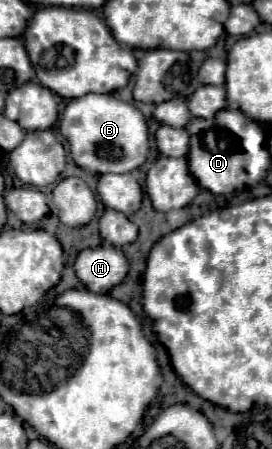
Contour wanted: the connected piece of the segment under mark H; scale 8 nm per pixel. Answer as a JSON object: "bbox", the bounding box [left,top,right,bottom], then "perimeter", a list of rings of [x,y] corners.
{"bbox":[73,241,129,294],"perimeter":[[[103,241],[97,248],[81,250],[73,268],[85,288],[97,294],[107,294],[113,286],[123,282],[129,264],[119,248]]]}

